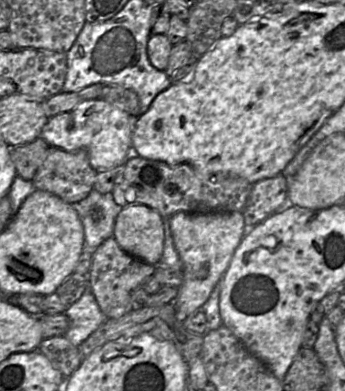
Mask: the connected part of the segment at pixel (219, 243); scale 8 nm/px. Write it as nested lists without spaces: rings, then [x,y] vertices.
[[[177,212],[169,224],[182,261],[183,283],[175,299],[175,317],[183,322],[202,307],[220,281],[244,236],[245,224],[241,212]]]

